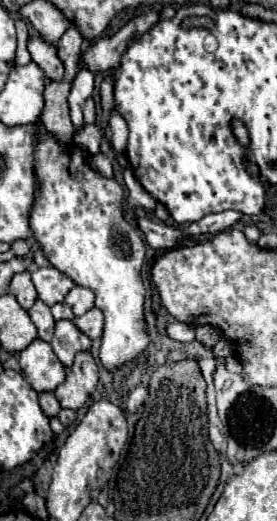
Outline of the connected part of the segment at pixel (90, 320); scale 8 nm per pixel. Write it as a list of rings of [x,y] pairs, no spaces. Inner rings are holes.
[[[98,308],[88,310],[84,316],[78,316],[72,320],[80,332],[84,332],[88,338],[96,340],[102,336],[102,326],[104,326],[104,314]]]

